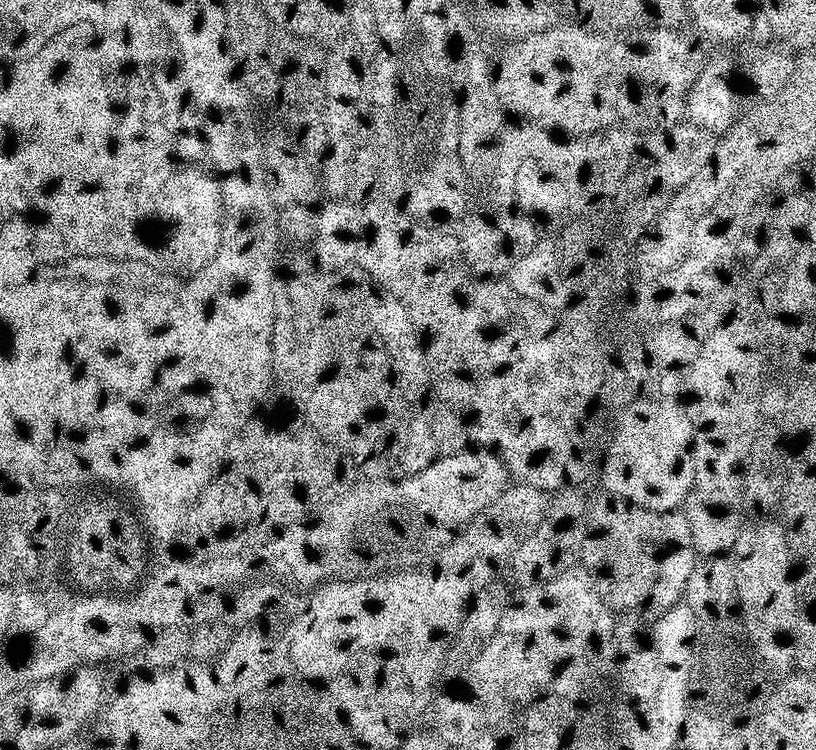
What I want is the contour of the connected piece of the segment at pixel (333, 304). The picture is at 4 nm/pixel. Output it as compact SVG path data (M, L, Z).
M311 259L300 260L289 272L281 271L272 283L274 290L274 334L272 335L272 375L275 387L293 404L300 419L305 420L313 430L328 444L333 444L346 454L353 465L361 468L363 475L368 478L399 478L413 476L436 459L434 434L430 430L430 381L428 364L424 360L422 337L416 331L410 314L406 314L406 306L398 302L387 292L367 279L347 280L344 274L336 270L325 270L317 266Z

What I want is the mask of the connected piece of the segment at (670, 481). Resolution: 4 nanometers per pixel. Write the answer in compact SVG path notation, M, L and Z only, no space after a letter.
M651 396L623 405L617 412L619 414L614 426L612 428L611 425L610 428L610 440L608 442L607 439L601 455L598 478L600 474L603 491L616 499L640 505L644 509L675 511L683 505L693 484L693 427L690 426L690 418L686 415L683 403L674 396Z

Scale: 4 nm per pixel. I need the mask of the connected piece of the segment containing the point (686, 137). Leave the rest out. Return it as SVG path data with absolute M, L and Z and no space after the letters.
M677 122L645 131L639 141L632 168L624 178L623 191L628 191L632 196L640 196L644 192L654 190L675 192L676 189L686 186L686 182L690 182L690 178L694 178L698 170L709 164L716 149L716 141L717 137L713 133L687 122Z

